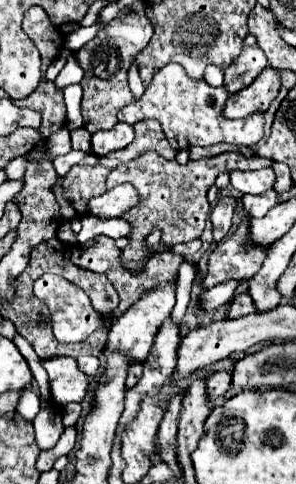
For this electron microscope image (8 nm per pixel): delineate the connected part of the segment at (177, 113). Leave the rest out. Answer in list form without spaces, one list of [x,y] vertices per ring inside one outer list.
[[[169,63],[161,67],[151,83],[145,87],[145,93],[139,101],[129,103],[119,111],[119,121],[135,125],[143,119],[157,119],[163,125],[167,141],[173,149],[189,149],[193,145],[215,145],[215,143],[233,143],[255,147],[263,139],[263,113],[255,113],[245,119],[225,119],[223,107],[229,93],[222,87],[211,87],[203,79],[191,79],[179,63]]]

